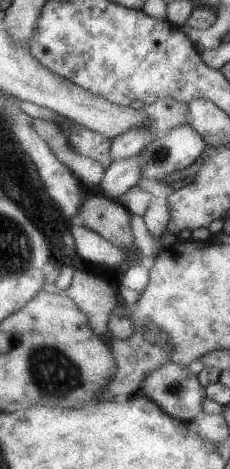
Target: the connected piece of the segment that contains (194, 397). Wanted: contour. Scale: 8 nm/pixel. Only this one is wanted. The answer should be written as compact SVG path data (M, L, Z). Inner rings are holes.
M173 362L160 365L152 373L148 373L139 393L156 403L161 411L177 421L193 424L202 415L201 407L205 399L204 387L198 382L196 375L190 373L187 366L178 366Z

